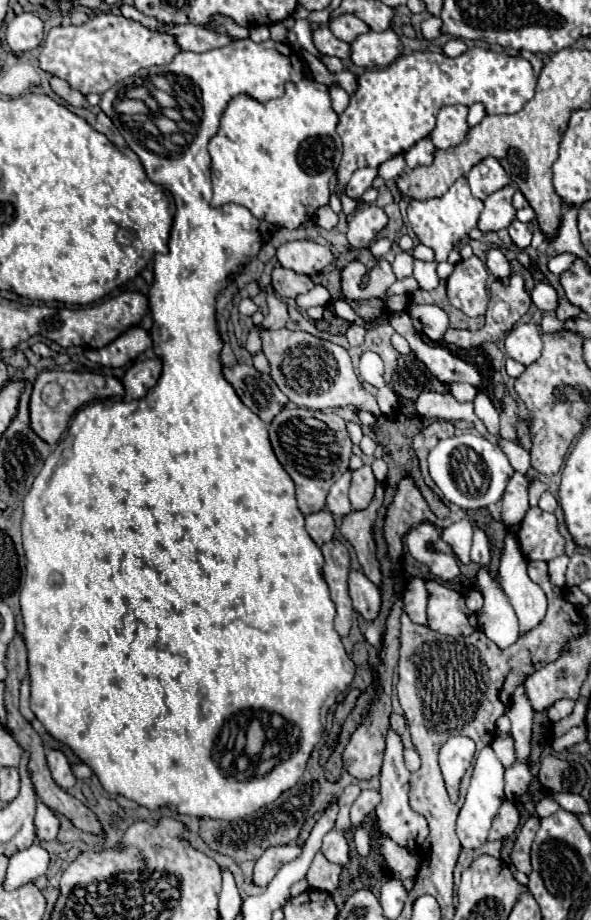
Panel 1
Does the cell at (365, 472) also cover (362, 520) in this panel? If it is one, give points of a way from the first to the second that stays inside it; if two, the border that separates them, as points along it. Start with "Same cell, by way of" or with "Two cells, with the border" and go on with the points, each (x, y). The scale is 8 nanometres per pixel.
Two cells, with the border (353, 511), (362, 511), (363, 509), (369, 508), (369, 505), (371, 505), (371, 503), (373, 502), (375, 496), (375, 489), (378, 482)

